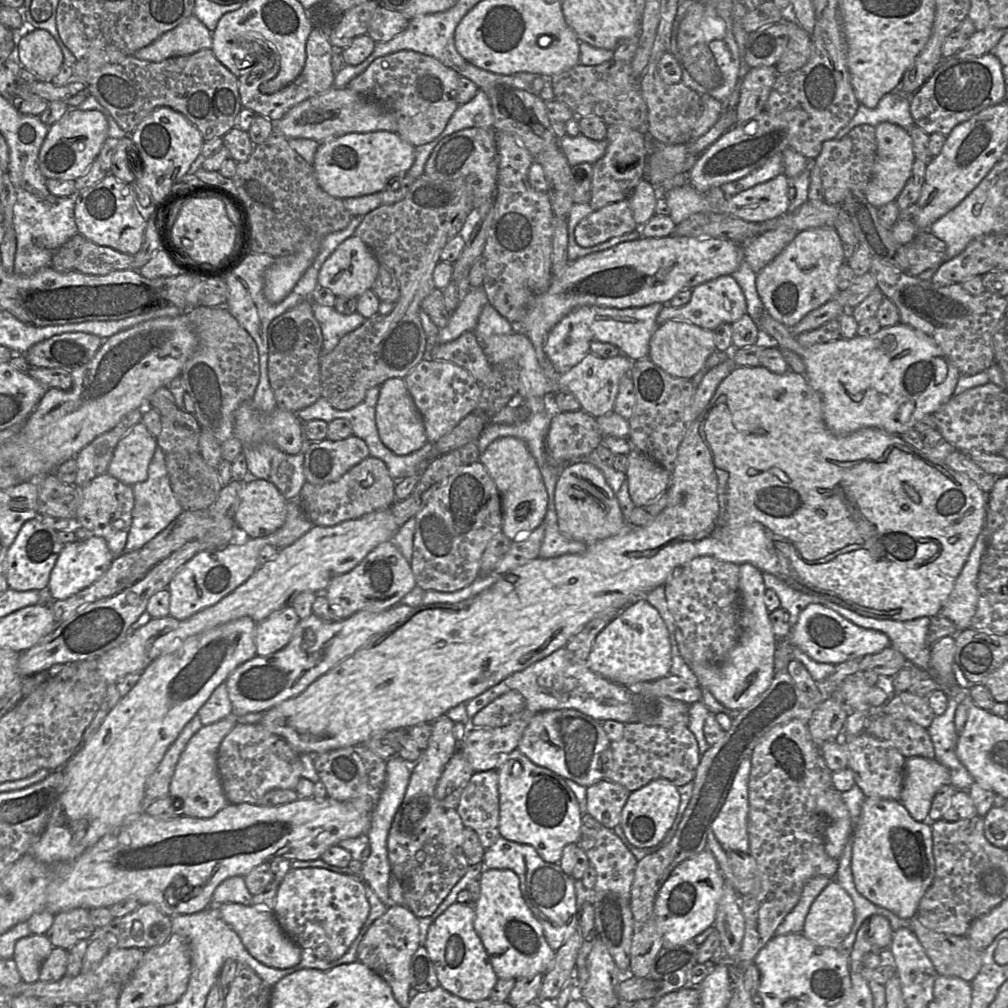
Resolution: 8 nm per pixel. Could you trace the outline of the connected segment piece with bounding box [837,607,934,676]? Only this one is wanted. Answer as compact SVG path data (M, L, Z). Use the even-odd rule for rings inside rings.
M837 607L837 612L853 624L876 631L883 632L890 639L890 646L901 652L915 666L934 675L931 668L931 646L927 641L929 617L920 617L909 621L895 621L876 619L859 615L855 612Z

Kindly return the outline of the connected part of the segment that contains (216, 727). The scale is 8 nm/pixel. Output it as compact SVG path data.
M226 717L203 726L188 742L177 763L169 791L174 800L182 801L181 815L211 818L229 804L222 788L217 757L221 742L236 725L235 718Z

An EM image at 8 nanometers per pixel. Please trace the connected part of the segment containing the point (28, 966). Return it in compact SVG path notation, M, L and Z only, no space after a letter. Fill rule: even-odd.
M30 934L18 940L13 959L22 981L26 983L39 981L41 965L53 949L54 946L45 934Z

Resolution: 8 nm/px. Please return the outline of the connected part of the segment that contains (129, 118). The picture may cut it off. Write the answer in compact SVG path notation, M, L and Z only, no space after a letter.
M211 49L173 57L161 62L128 56L115 63L77 61L73 78L82 79L90 95L105 107L119 127L131 135L155 109L169 107L184 115L201 133L204 142L222 138L235 128L242 104L238 78L214 55Z

